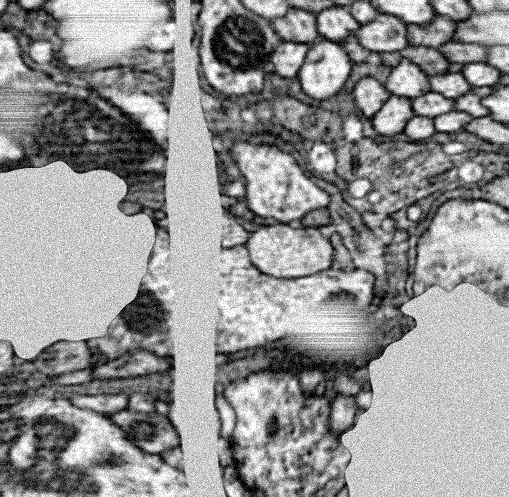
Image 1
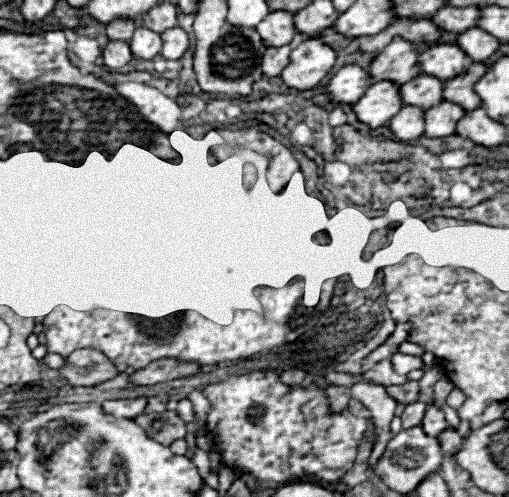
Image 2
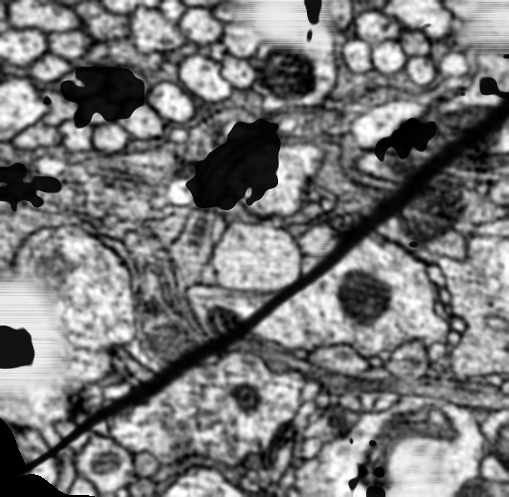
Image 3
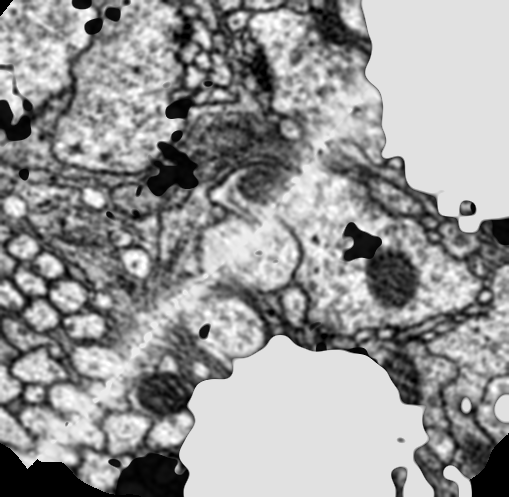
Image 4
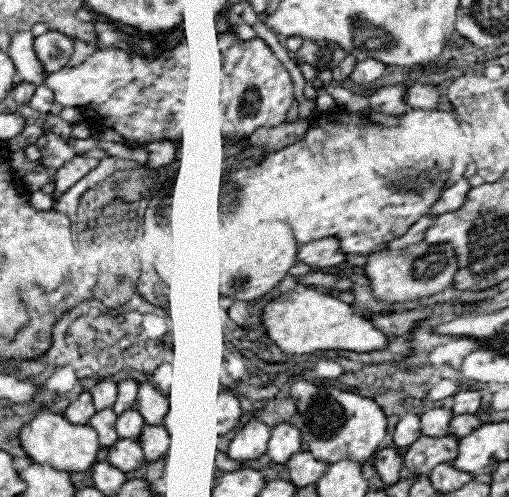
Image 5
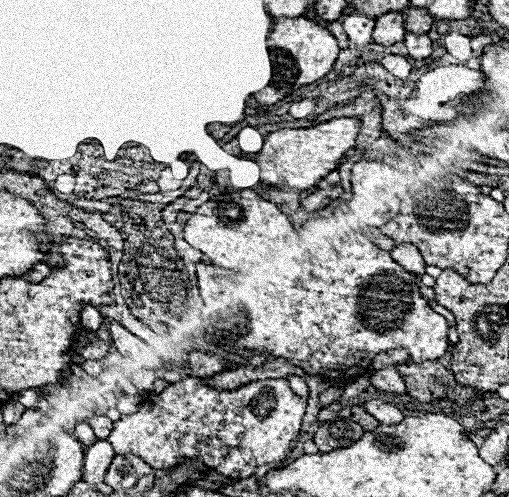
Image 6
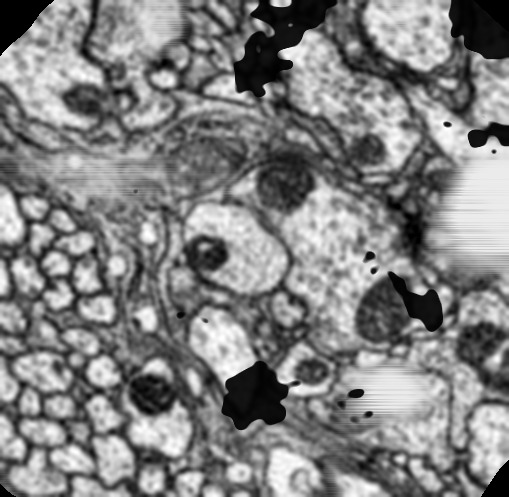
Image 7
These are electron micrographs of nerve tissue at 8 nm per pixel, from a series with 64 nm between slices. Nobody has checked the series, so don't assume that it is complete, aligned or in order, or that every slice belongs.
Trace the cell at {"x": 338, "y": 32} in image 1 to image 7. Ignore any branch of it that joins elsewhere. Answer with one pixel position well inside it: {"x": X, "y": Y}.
{"x": 61, "y": 406}

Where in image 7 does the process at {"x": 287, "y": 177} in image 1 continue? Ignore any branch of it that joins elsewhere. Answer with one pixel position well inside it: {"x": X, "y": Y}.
{"x": 222, "y": 341}

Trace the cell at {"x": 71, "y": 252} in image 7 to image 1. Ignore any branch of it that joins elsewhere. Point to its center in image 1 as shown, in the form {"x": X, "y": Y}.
{"x": 420, "y": 128}

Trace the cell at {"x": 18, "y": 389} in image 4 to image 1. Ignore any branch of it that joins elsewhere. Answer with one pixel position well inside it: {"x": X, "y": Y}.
{"x": 410, "y": 1}

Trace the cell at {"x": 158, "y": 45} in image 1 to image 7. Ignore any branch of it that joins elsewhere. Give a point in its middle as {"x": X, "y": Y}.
{"x": 188, "y": 483}

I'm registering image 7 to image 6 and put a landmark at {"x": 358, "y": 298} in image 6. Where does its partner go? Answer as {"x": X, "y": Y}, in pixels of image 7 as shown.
{"x": 363, "y": 298}

